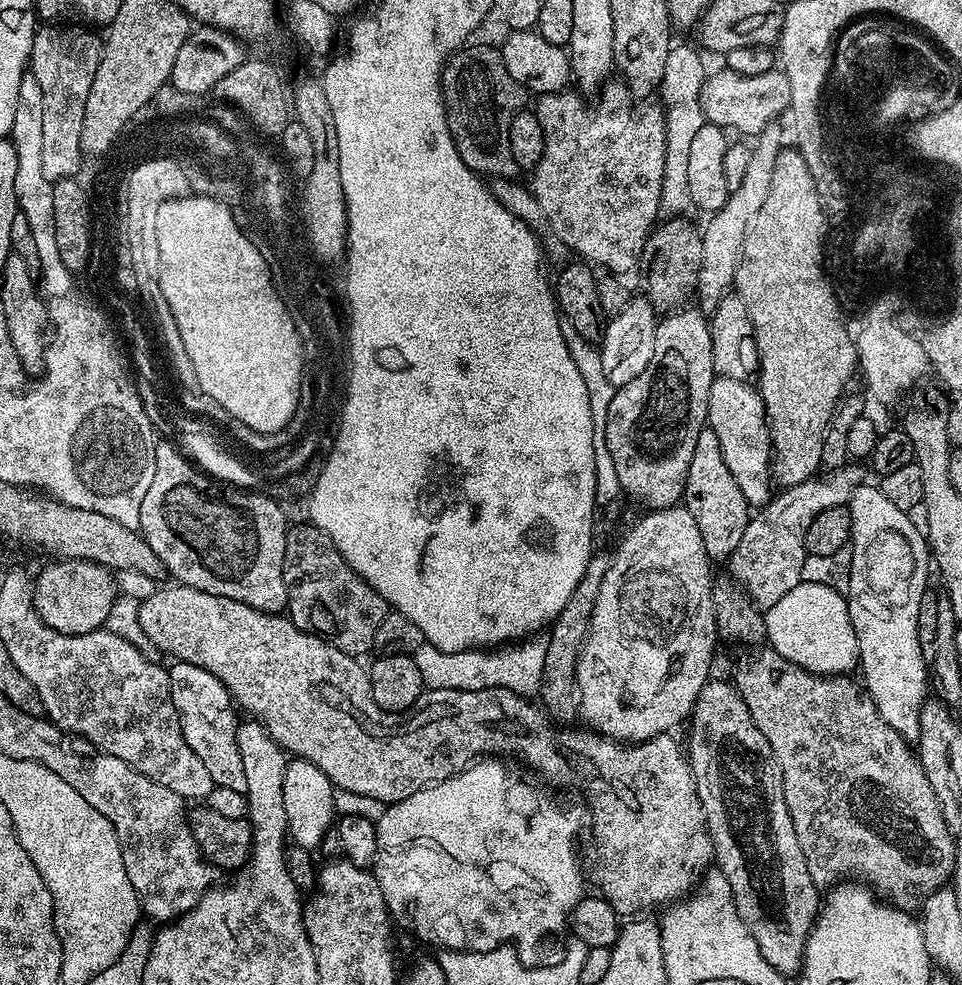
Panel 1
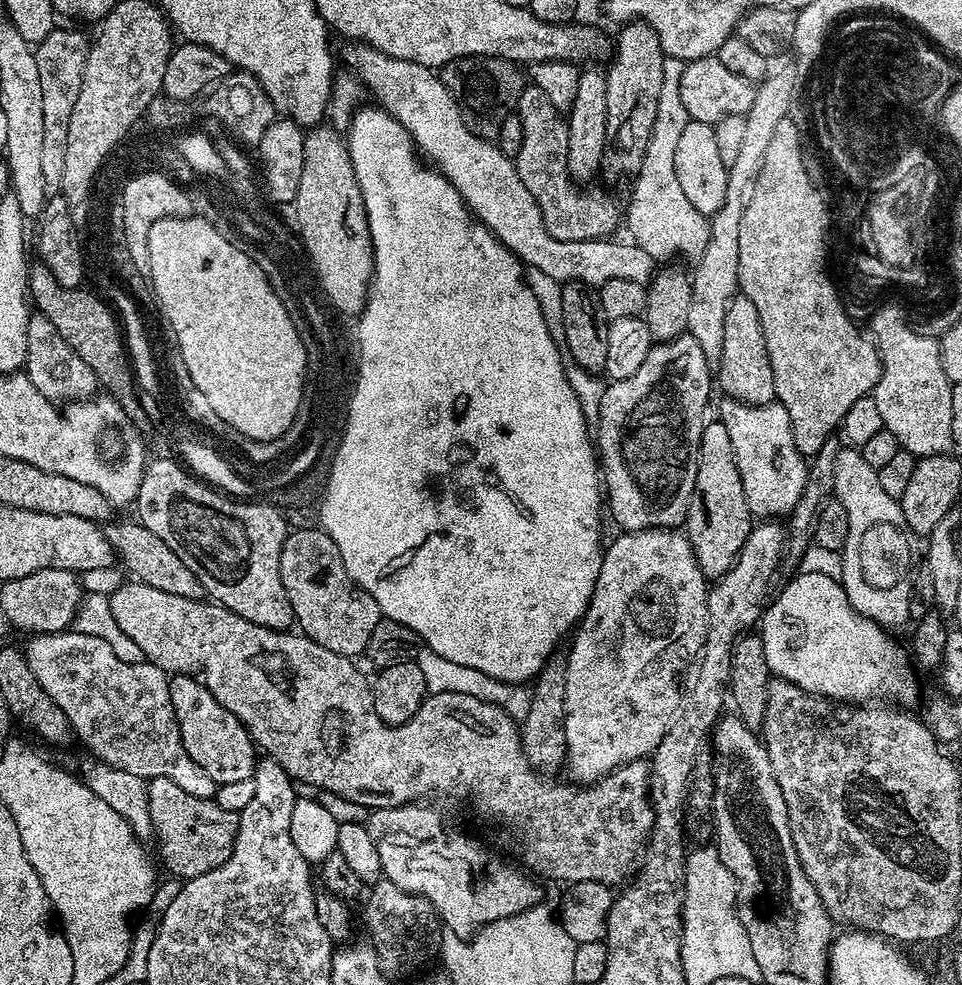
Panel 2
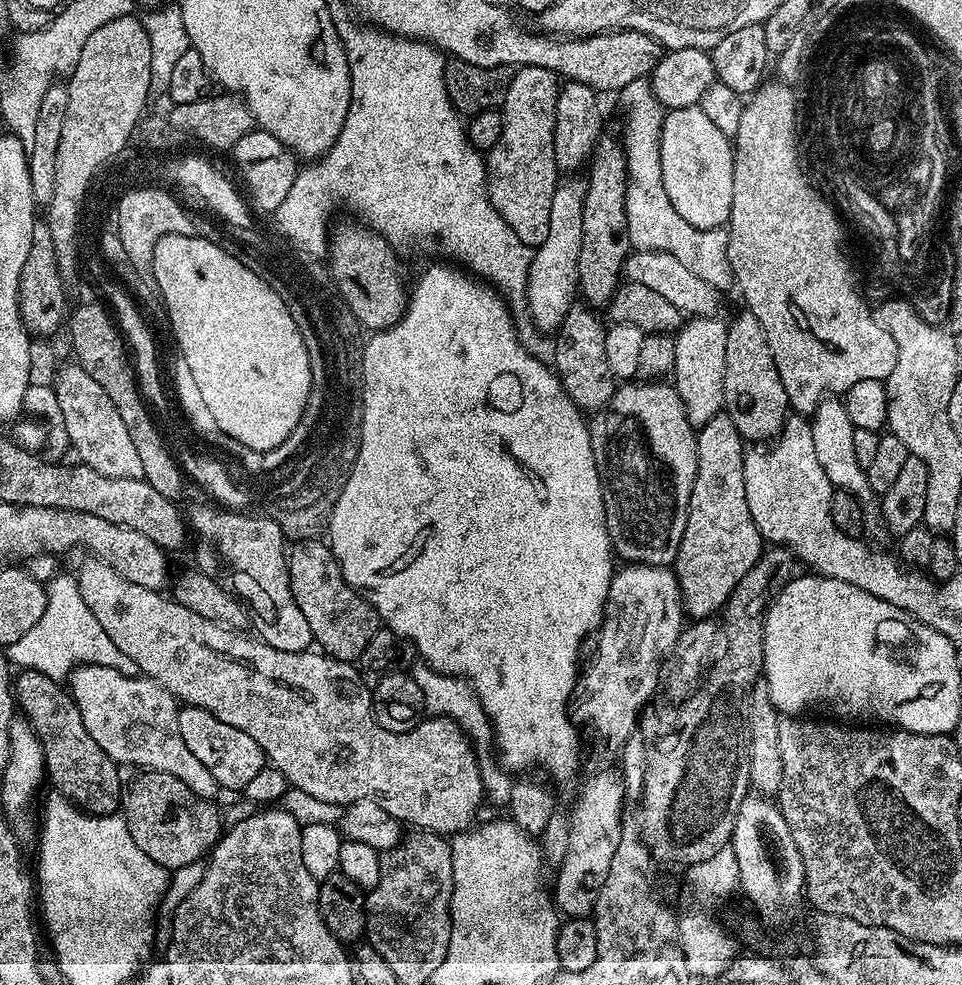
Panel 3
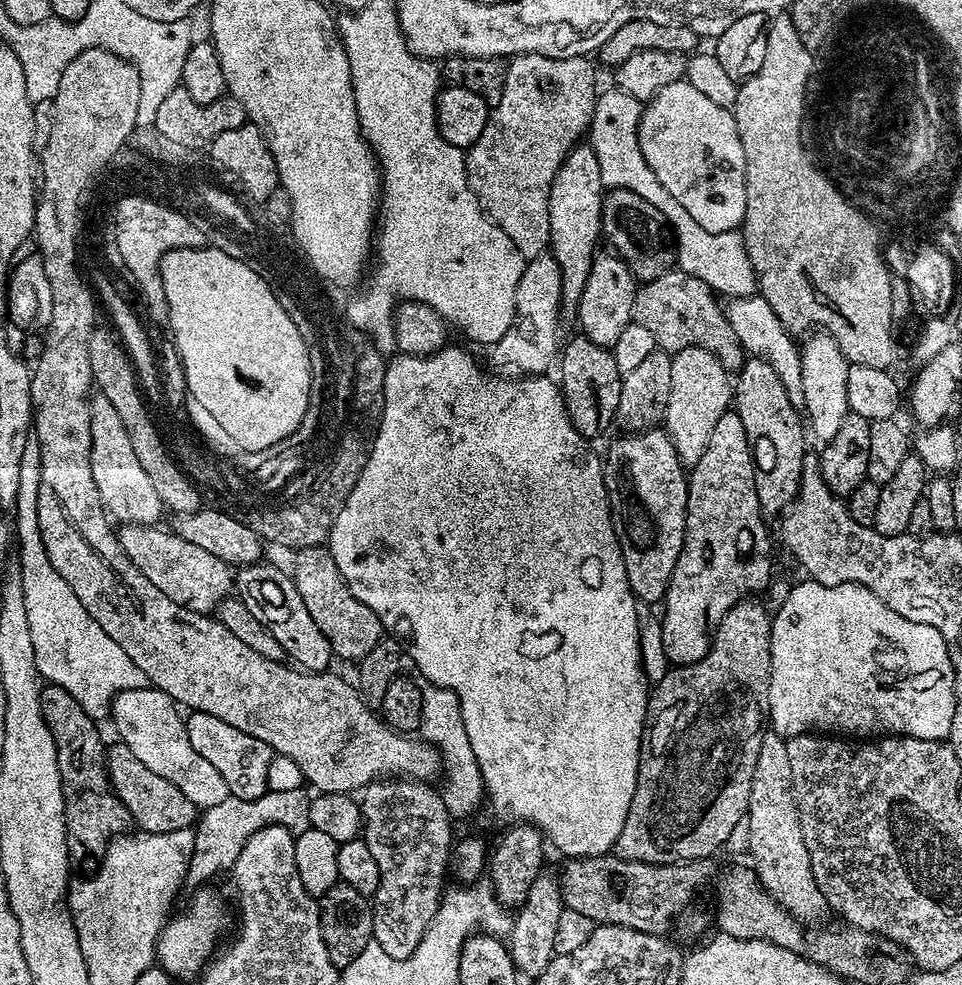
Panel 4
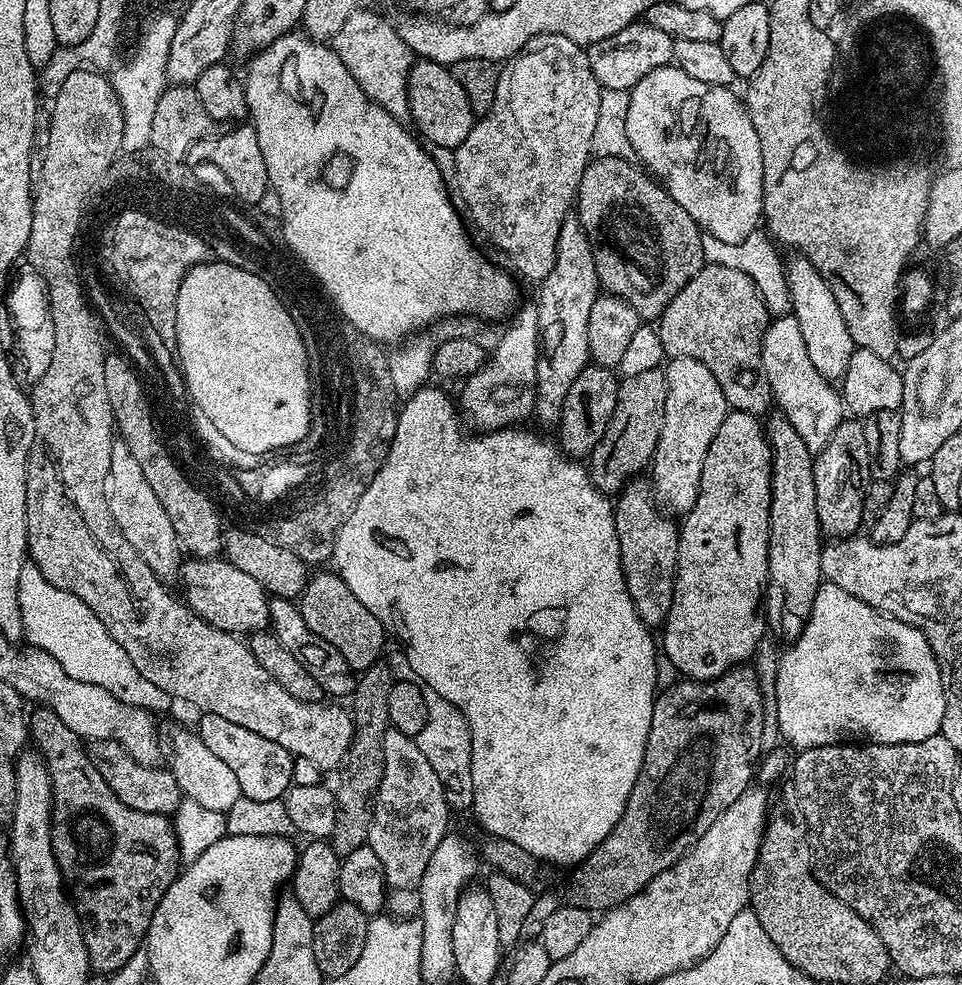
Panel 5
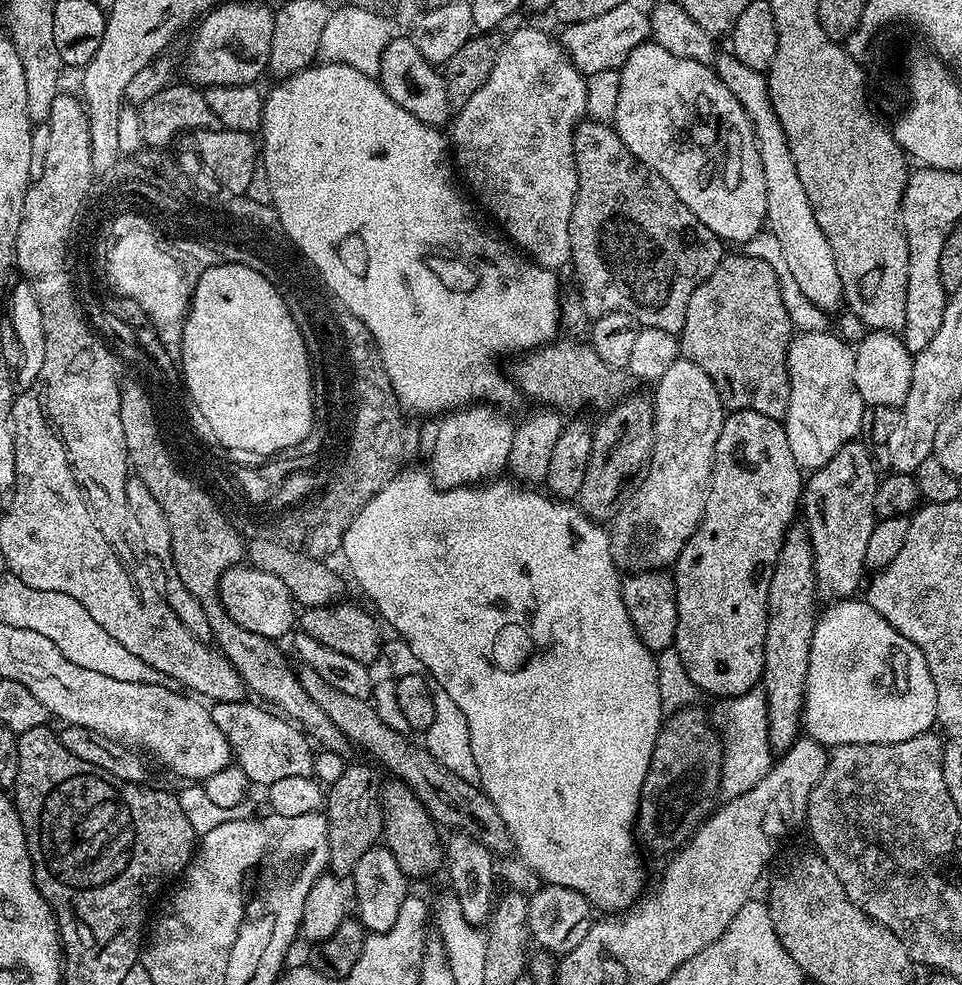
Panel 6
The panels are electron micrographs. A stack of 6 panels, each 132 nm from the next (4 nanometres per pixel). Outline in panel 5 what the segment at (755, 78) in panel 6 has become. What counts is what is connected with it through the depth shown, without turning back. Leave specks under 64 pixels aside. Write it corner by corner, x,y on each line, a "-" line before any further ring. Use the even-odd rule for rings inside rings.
807,258
796,259
800,260
789,259
786,264
792,299
791,315
796,317
802,330
802,338
810,350
810,362
814,362
816,369
830,382
839,381
854,351
852,335
846,326
846,318
842,318
842,310
828,285
828,279

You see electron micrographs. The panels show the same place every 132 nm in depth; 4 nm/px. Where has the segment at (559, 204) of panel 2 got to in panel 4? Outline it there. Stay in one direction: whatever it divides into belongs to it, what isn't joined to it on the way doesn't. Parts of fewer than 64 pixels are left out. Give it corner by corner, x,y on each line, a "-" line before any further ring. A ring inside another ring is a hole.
533,52
511,57
507,61
506,86
502,86
502,98
491,105
486,130
482,130
478,142
466,150
464,161
470,190
474,190
480,209
508,235
510,242
514,242
516,249
524,255
525,261
545,255
549,247
548,199
552,183
562,162
581,143
592,122
598,87
596,72
590,61
583,56
559,60

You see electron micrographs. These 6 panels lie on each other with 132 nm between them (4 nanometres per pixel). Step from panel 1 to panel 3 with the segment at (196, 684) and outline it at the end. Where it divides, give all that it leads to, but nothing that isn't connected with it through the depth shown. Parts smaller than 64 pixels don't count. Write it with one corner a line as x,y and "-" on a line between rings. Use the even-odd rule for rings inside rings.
184,706
178,714
178,730
182,730
182,742
190,749
190,754
214,774
217,785
221,789
236,788
242,790
246,782
251,782
258,775
258,770
266,766
266,757
262,746
250,738
250,734
242,734
242,730
234,730
234,726
226,726
226,722
218,722
214,714
201,708

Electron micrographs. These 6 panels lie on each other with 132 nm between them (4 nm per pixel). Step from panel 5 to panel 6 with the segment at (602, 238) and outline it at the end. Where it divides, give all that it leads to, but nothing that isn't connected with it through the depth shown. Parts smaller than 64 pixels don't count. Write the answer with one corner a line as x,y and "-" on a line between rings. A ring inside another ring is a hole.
588,118
577,124
574,158
578,190
570,226
570,268
576,271
576,284
580,287
578,299
585,317
621,312
633,316
643,327
679,334
686,322
690,294
714,274
724,259
725,241
716,236
710,226
694,218
690,206
670,190
666,178
630,154
626,142
622,142
611,123

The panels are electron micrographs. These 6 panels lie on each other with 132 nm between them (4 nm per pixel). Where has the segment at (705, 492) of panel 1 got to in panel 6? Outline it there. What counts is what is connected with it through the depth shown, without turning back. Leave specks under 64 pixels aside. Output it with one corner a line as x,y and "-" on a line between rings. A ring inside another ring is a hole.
732,410
724,417
722,434
718,434
718,442
714,446
712,459
712,481
710,494
706,498
706,510
700,525
686,542
682,554
674,565
674,579
676,582
676,605
678,606
678,626
676,627
675,649
682,658
682,666
686,666
686,674
696,683
701,693
709,692
719,698
731,698
746,694
751,688
761,683
764,674
764,643
766,642
766,622
768,621
768,587
772,577
772,567
778,562
778,554
782,550
784,536
797,519
802,508
802,497
806,483
805,473
802,471
794,454
790,450
790,438
786,438
783,423
774,418
766,418
766,414
758,414
754,410

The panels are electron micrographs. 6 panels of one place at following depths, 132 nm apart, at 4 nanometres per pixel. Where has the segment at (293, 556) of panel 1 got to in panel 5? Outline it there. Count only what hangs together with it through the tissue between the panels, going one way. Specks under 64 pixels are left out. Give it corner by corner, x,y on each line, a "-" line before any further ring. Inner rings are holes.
316,570
309,575
308,585
298,597
302,618
306,621
306,626
310,626
310,630
318,634
318,638
326,638
326,642
330,642
330,646
334,646
334,650
338,650
338,654
346,658
353,672
364,672
381,659
380,651
384,648
384,636
386,637
384,623
374,618
374,614
370,614
370,610
366,610
366,606
362,606
358,598
354,598
354,590
346,586
339,572
320,571
324,570

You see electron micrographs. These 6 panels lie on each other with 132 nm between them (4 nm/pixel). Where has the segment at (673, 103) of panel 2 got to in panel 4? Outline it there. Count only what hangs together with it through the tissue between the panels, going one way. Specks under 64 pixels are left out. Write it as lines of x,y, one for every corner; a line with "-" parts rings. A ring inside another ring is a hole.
615,86
609,88
609,92
601,91
597,95
592,122
586,133
594,154
598,158
598,170
602,170
602,182
605,189
625,188
630,190
634,194
638,194
638,198
646,198
646,202
650,202
650,206
654,206
664,215
671,231
674,233
674,243
678,249
679,271
685,272
687,276
702,278
707,285
713,288
714,292
724,298
757,295
758,281
756,271
750,260
748,248
744,245
743,231
711,232
710,230
702,230
702,226
698,226
698,222
694,222
694,218
690,218
690,214
686,214
686,210
682,210
682,206
678,206
678,198
674,198
670,194
670,190
666,190
666,186
662,186
662,182
658,182
654,170
650,170
646,158
642,154
642,146
638,138
640,113
642,111
641,101
636,100
630,94
621,92

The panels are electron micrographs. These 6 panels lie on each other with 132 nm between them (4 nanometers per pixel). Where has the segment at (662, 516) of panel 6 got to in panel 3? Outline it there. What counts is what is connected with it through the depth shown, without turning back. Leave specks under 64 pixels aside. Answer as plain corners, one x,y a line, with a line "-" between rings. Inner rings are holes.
719,315
689,319
675,333
674,387
682,398
688,420
694,426
710,422
724,407
722,382
726,378
726,334
728,325
-
689,322
689,324
688,324
-
688,324
688,325
687,325

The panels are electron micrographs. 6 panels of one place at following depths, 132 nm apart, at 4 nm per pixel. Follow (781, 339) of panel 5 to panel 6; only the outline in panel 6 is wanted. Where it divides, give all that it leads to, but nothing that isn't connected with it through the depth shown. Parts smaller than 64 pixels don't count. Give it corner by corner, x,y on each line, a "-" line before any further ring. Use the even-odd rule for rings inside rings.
831,331
800,332
793,335
792,344
788,348
788,381
790,382
790,406
782,421
786,430
786,438
790,438
790,450
799,462
801,469
815,470
826,466
842,446
861,435
862,414
866,407
858,394
854,382
854,362
856,354
849,341
833,334

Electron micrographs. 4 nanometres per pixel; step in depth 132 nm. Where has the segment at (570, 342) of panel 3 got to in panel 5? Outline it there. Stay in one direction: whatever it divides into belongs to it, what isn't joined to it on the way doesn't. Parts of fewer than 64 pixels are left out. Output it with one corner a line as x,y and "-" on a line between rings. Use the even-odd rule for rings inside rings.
589,363
588,367
582,370
582,374
578,374
578,378
574,378
574,382
566,394
566,402
562,402
560,407
558,421
558,429
560,428
558,447
565,456
569,458
591,457
594,446
598,446
598,442
614,414
617,383
618,376
613,369
593,363

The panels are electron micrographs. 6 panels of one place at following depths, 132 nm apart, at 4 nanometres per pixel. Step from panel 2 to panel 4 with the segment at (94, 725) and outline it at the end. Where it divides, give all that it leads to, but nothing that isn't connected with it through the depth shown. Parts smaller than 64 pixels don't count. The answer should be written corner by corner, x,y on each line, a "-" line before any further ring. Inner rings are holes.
151,686
120,692
112,699
110,720
116,723
119,743
130,746
134,758
144,763
154,774
166,778
166,782
174,782
190,802
198,810
218,806
218,802
226,802
229,796
228,787
218,769
210,766
194,746
190,746
190,734
186,734
185,717
180,716
181,709
175,700
162,690

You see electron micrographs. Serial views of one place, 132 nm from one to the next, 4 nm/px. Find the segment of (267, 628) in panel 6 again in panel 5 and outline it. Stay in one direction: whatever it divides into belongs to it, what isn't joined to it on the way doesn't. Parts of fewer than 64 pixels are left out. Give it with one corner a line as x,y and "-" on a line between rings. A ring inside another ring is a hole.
188,558
183,561
179,579
184,580
183,599
200,619
213,624
218,630
233,634
251,634
265,631
270,624
270,596
252,576
247,567
234,566
226,558

